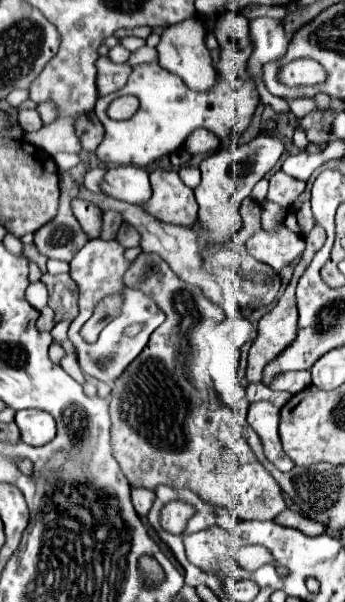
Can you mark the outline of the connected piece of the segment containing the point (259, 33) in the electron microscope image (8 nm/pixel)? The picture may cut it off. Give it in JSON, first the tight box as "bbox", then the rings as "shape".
{"bbox":[246,17,290,113],"shape":[[[262,17],[262,19],[250,21],[250,43],[252,43],[252,55],[248,59],[246,71],[252,77],[260,93],[260,99],[266,105],[270,105],[276,113],[286,113],[288,105],[268,91],[268,87],[264,85],[262,73],[264,73],[266,63],[272,63],[284,57],[290,39],[284,35],[284,29],[280,27],[276,19]]]}

